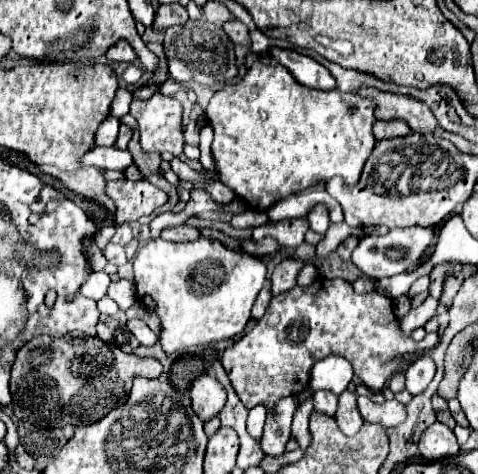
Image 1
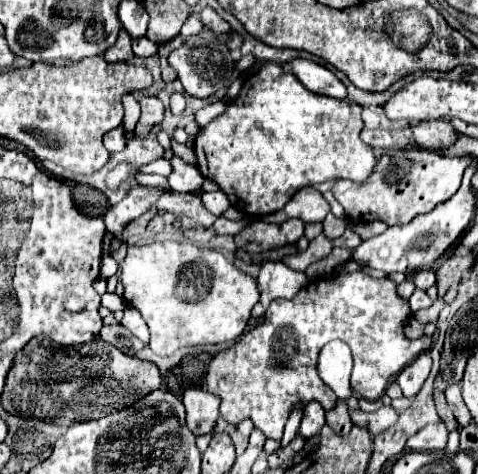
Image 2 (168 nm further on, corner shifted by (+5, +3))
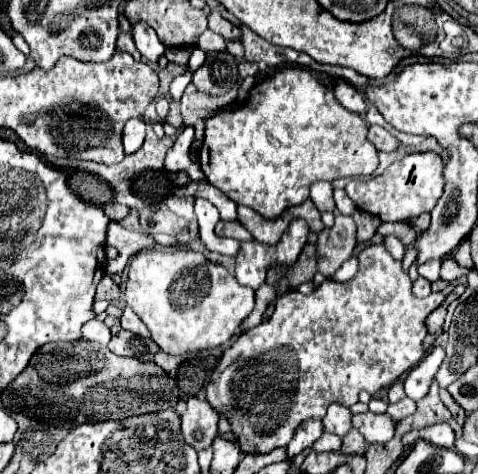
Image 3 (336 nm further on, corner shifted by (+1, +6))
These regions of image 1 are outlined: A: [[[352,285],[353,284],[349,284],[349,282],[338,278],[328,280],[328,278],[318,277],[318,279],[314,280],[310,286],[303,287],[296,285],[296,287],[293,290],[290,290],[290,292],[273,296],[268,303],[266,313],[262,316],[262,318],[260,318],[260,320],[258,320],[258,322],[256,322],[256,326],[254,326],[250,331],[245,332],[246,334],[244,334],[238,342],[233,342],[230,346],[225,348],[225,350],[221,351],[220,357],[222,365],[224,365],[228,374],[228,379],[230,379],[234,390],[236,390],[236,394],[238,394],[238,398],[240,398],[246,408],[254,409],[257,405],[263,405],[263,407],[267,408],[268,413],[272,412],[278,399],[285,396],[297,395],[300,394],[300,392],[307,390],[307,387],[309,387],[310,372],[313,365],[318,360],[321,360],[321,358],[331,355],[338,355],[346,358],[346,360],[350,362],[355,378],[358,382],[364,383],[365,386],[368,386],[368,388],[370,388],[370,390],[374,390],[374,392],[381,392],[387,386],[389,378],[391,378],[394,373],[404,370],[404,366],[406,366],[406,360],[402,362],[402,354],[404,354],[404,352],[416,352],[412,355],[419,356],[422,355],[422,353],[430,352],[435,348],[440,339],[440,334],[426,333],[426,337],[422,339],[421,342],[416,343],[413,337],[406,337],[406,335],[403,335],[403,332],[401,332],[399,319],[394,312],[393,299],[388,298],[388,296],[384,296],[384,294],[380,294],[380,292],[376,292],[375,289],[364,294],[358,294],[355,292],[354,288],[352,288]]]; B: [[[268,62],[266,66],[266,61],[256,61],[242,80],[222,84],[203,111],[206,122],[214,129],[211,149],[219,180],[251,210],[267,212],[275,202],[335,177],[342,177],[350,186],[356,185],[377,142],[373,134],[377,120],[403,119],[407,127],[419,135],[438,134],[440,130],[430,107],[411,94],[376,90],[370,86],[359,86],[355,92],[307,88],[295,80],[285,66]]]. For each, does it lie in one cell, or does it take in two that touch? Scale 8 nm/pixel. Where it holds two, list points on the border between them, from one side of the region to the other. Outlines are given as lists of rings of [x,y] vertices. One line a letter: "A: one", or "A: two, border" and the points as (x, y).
A: one
B: two, border (354, 92), (370, 97), (374, 101), (376, 104), (374, 115), (377, 119)

